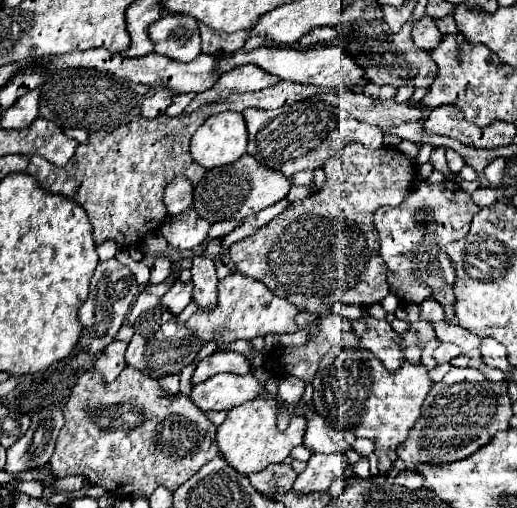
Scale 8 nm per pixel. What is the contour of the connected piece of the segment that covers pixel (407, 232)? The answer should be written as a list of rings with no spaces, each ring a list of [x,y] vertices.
[[[455,182],[417,184],[397,206],[381,206],[375,212],[375,230],[381,242],[381,256],[387,264],[387,282],[391,294],[403,304],[421,304],[427,298],[437,300],[443,308],[455,304],[455,274],[445,252],[449,242],[465,238],[479,206]]]

